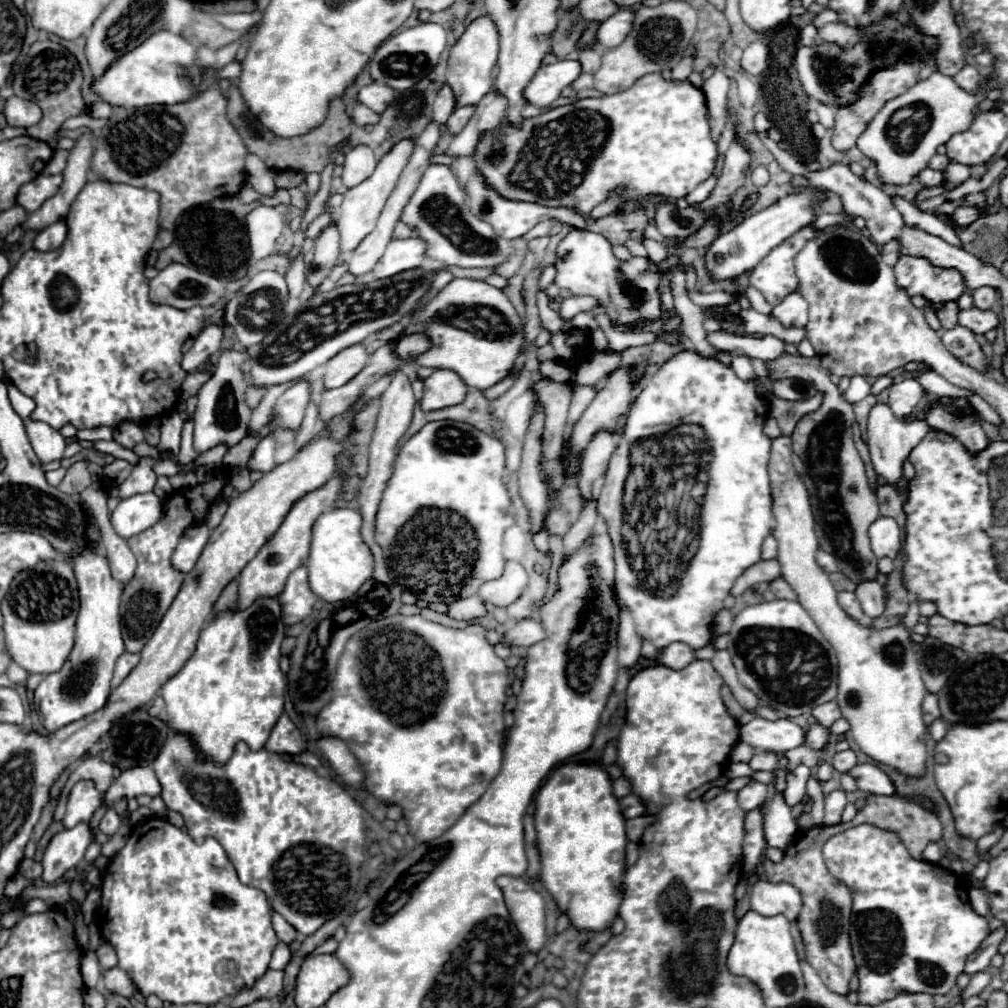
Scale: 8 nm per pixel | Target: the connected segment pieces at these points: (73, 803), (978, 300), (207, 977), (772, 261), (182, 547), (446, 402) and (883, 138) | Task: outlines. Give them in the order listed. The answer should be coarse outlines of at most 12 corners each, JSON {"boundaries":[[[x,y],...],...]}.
{"boundaries":[[[88,780],[70,790],[64,828],[88,822],[102,794]],[[990,286],[974,290],[974,306],[992,308],[996,290]],[[152,818],[100,930],[142,996],[216,1004],[278,944],[224,848]],[[806,226],[776,246],[750,284],[770,304],[798,288],[794,256],[816,230]],[[204,522],[186,528],[172,554],[174,570],[194,568],[208,538]],[[454,370],[424,380],[422,410],[464,402],[466,382]],[[930,78],[856,140],[886,184],[908,184],[940,144],[997,104]]]}

